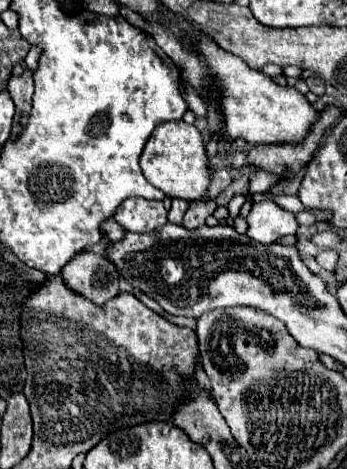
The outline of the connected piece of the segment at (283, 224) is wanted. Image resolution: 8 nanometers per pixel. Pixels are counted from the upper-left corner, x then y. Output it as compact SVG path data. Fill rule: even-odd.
M270 199L254 203L246 219L248 219L246 235L262 245L272 245L286 235L296 235L300 227L292 211L286 211L284 207Z

